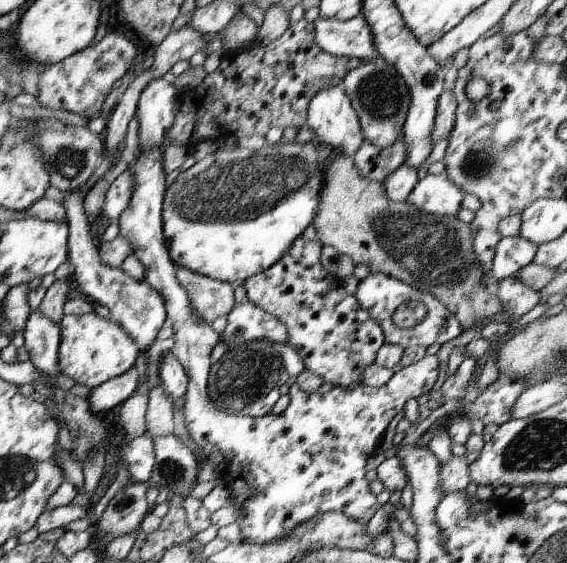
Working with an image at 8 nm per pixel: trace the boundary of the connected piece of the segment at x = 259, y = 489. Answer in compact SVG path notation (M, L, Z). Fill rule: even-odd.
M164 79L151 80L139 94L135 115L138 119L137 132L141 155L136 159L129 159L128 171L133 175L135 187L129 205L116 219L123 236L133 247L133 255L143 266L143 279L159 295L162 295L164 308L173 331L168 345L168 351L180 363L187 378L187 387L183 395L181 413L183 425L187 432L181 437L189 446L197 446L203 456L214 451L220 451L225 468L220 473L223 484L232 495L231 507L239 512L237 525L239 537L244 544L265 545L289 537L293 530L301 524L312 520L327 512L339 512L346 518L366 525L371 516L380 507L376 497L370 493L369 482L364 479L366 462L378 447L378 443L392 418L404 407L410 398L417 399L420 394L430 391L438 375L437 355L426 355L421 361L405 366L391 376L391 379L381 387L362 386L357 384L353 388L339 388L333 386L326 393L303 393L298 385L289 387L289 403L280 414L265 414L251 417L235 414L225 414L216 410L207 395L210 355L218 344L221 335L212 329L211 325L202 320L191 309L188 293L176 280L175 270L178 268L168 256L166 239L163 237L161 219L163 198L167 186L163 171L163 159L160 155L161 144L165 141L166 133L174 122L178 110L178 101L181 101L173 85Z

